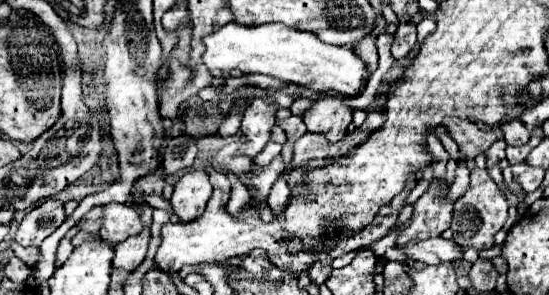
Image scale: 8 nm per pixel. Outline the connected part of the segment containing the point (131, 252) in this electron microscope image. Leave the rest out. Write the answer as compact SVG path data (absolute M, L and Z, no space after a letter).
M144 205L142 213L140 213L140 219L142 219L142 225L144 225L142 233L138 233L134 237L128 237L128 239L120 241L118 245L114 245L114 259L112 259L114 267L134 271L144 261L146 251L148 251L148 243L150 243L152 211L154 211L154 207Z

